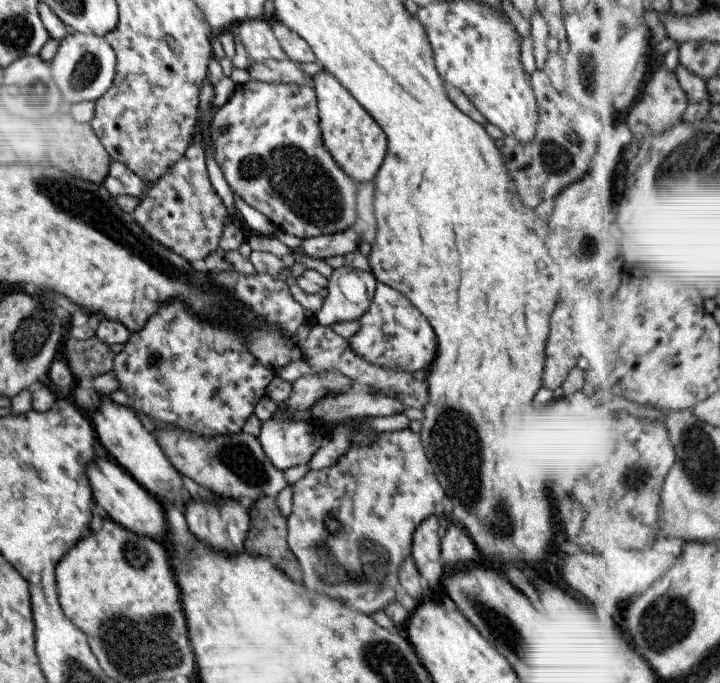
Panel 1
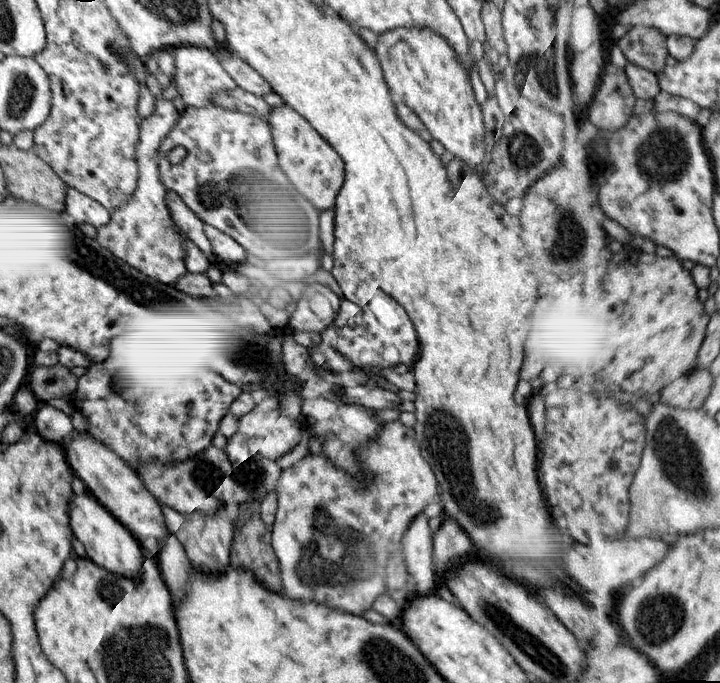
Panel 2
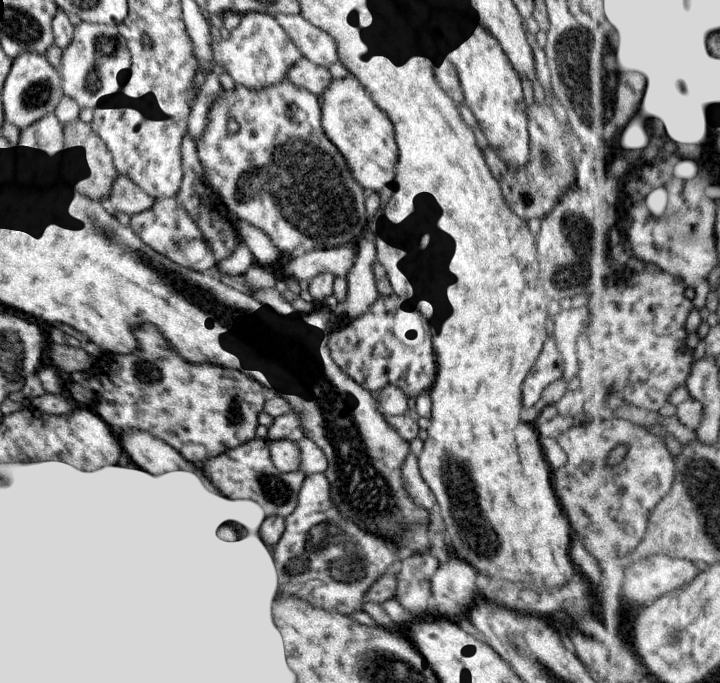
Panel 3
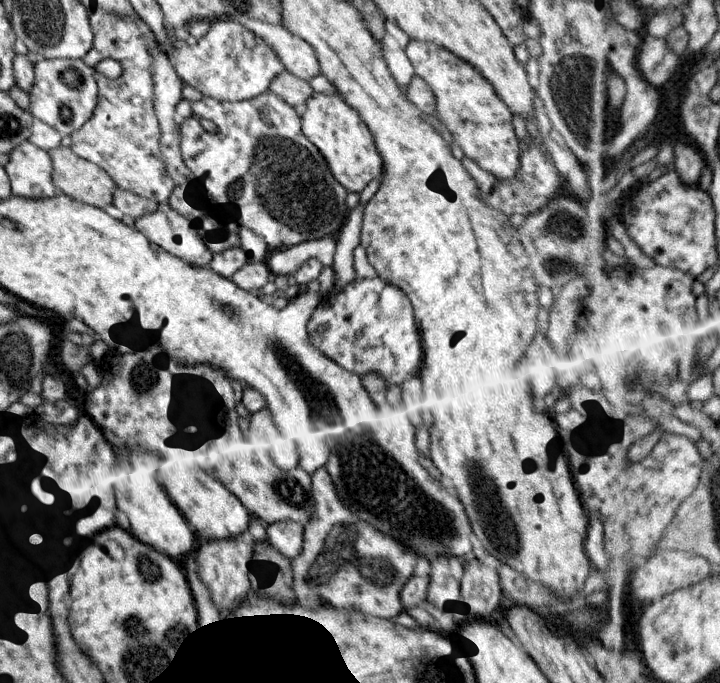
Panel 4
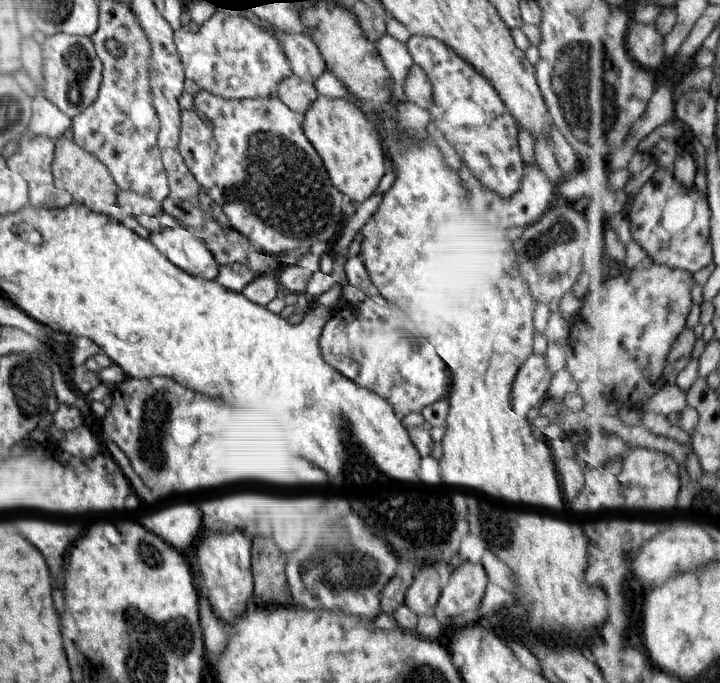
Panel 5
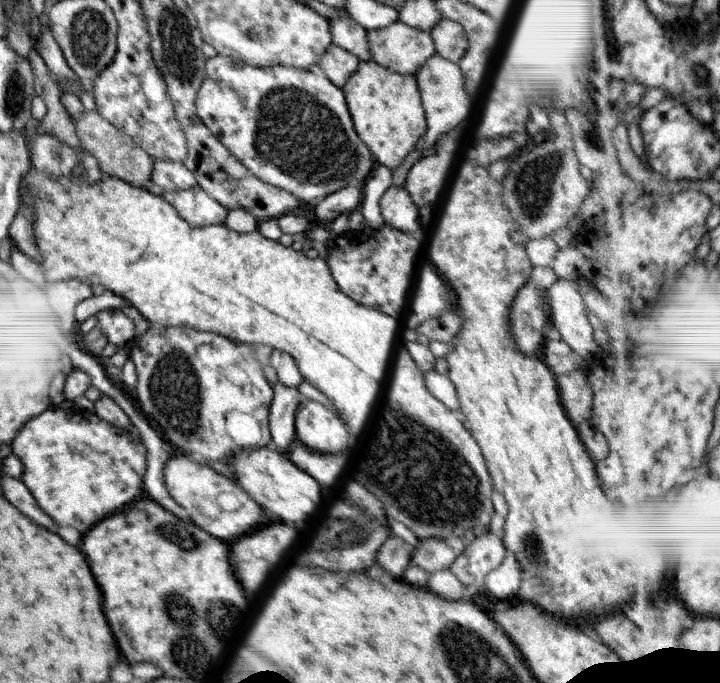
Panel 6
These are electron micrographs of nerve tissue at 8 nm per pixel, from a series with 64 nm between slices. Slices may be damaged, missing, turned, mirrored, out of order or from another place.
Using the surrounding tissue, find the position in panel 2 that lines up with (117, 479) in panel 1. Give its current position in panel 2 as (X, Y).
(88, 508)

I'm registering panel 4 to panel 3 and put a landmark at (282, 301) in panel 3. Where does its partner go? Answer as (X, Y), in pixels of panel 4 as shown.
(271, 293)

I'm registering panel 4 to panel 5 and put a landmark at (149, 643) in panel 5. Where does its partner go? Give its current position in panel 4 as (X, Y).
(150, 654)

